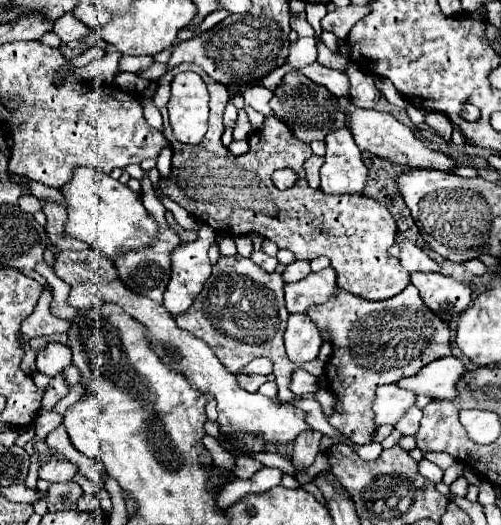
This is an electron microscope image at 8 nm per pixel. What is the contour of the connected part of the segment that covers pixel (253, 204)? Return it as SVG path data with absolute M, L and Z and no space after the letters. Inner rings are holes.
M204 78L208 92L210 92L210 112L208 120L208 132L198 146L182 144L174 138L170 138L174 156L172 156L172 174L168 180L160 180L160 192L170 196L174 202L178 202L182 208L186 208L192 216L212 226L216 232L226 232L230 236L242 236L242 234L260 234L274 242L278 248L286 248L294 252L298 260L312 260L316 256L326 256L332 262L332 268L338 274L338 288L364 298L364 300L388 300L402 292L410 284L410 274L402 270L398 258L392 258L388 254L388 248L396 242L398 226L392 214L386 206L380 202L360 196L360 194L338 194L338 196L326 196L320 190L312 190L308 182L304 180L302 162L312 154L310 146L296 140L276 116L266 116L264 128L254 132L249 138L249 151L243 156L234 156L228 152L228 148L222 146L220 136L224 132L222 114L230 100L228 88L224 84L214 82L212 78ZM280 168L296 168L300 180L296 186L288 190L278 190L272 182L272 172Z

